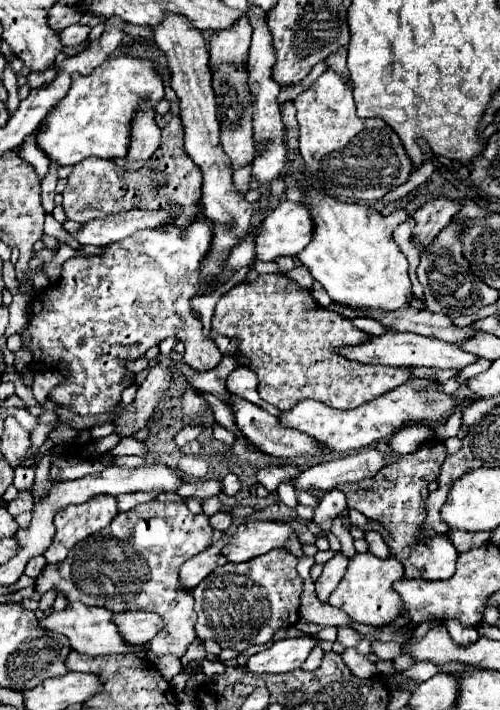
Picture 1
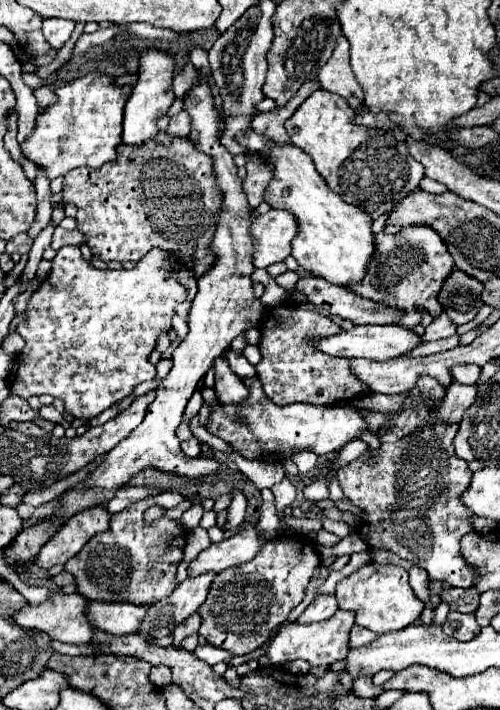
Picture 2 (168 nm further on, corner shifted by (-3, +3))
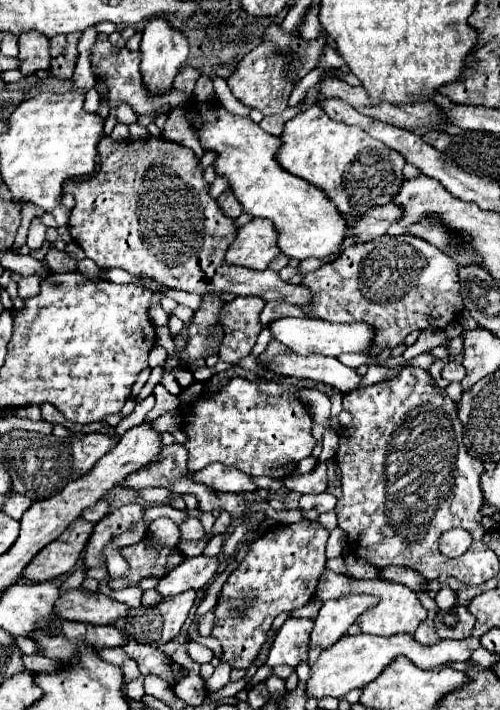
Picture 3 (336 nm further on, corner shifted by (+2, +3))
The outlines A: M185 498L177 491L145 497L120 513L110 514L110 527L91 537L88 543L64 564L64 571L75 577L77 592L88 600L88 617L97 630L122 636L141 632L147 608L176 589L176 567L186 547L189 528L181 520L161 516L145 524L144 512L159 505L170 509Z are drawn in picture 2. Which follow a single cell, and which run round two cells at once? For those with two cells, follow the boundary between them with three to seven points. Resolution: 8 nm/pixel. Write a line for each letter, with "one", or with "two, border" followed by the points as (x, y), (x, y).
A: two, border (89, 602), (91, 600), (128, 601), (141, 604), (146, 608)

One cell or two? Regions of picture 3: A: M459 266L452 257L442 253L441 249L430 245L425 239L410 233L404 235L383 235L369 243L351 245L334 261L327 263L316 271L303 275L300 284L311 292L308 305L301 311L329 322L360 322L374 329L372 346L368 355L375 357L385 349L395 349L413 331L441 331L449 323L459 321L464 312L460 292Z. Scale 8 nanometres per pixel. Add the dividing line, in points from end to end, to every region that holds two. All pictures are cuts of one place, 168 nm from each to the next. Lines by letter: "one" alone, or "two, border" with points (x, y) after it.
A: one

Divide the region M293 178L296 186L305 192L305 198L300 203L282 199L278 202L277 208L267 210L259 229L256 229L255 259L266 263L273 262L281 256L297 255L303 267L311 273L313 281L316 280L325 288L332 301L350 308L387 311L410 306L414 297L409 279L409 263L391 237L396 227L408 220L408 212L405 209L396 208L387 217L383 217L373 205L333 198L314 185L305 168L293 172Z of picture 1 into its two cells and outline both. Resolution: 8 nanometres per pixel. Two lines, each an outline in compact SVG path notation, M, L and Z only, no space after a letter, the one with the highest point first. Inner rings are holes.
M305 168L293 172L293 178L305 192L300 204L308 209L314 224L310 243L297 255L313 281L325 288L332 301L350 308L387 311L410 306L414 297L409 263L391 237L396 227L408 220L408 212L396 208L383 217L373 205L333 198L314 185Z
M281 200L277 208L269 208L262 218L259 229L256 229L254 252L255 259L264 263L273 262L281 256L298 255L312 238L314 224L308 209L299 202Z

